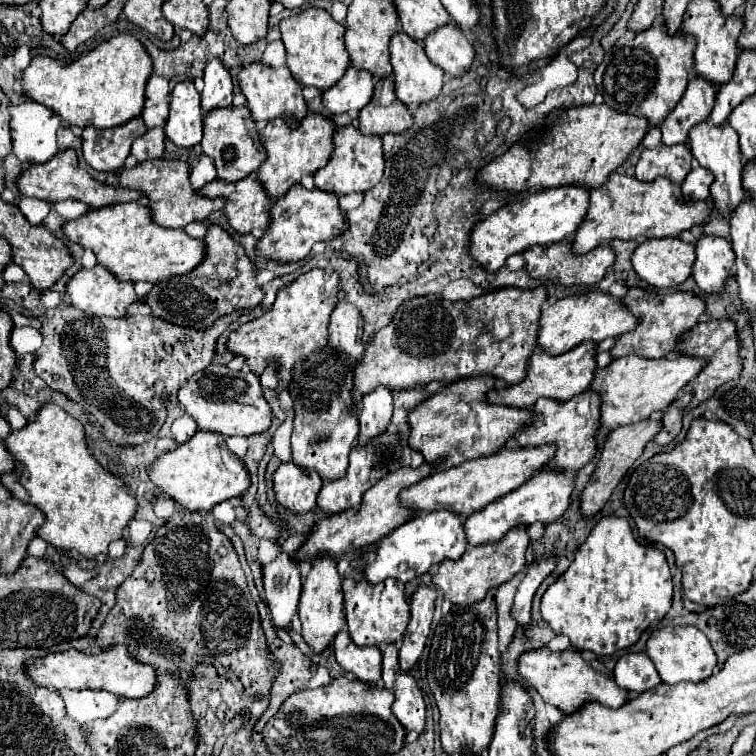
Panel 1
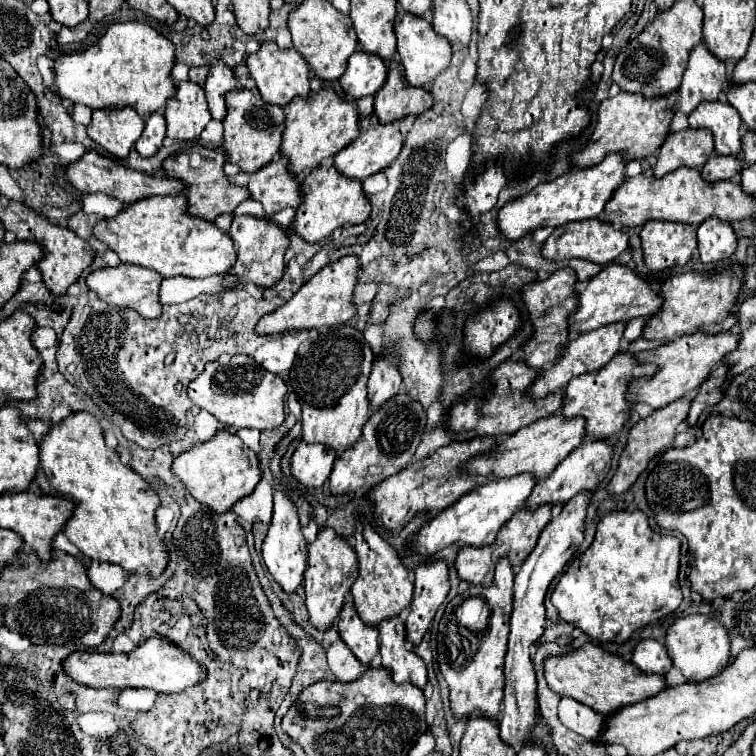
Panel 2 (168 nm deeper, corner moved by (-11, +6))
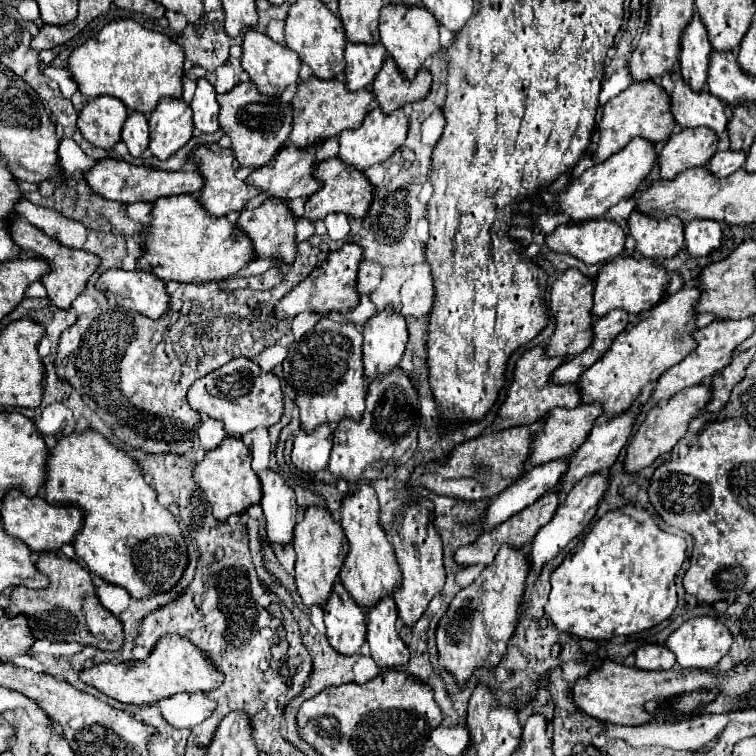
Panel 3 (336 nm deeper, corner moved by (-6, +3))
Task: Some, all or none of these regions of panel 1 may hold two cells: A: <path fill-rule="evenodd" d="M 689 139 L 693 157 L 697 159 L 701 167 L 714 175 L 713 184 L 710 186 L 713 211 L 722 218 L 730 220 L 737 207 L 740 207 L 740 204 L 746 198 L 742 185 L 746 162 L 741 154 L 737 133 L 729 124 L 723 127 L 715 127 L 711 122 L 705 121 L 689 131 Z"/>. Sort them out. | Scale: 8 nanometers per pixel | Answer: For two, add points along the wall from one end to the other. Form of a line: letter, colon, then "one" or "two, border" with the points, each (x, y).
A: one

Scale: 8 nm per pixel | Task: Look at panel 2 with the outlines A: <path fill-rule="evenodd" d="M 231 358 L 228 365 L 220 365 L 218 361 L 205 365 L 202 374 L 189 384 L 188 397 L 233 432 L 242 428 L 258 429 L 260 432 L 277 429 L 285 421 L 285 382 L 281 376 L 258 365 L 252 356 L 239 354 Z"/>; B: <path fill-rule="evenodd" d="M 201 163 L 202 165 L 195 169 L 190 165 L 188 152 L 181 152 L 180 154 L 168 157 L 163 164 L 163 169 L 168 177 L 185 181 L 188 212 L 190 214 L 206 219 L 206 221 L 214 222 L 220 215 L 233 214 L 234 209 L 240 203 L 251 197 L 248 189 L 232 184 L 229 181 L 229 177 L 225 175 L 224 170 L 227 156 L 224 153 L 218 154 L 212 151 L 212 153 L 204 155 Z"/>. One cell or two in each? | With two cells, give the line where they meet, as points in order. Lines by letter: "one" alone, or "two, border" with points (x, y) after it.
A: one
B: one

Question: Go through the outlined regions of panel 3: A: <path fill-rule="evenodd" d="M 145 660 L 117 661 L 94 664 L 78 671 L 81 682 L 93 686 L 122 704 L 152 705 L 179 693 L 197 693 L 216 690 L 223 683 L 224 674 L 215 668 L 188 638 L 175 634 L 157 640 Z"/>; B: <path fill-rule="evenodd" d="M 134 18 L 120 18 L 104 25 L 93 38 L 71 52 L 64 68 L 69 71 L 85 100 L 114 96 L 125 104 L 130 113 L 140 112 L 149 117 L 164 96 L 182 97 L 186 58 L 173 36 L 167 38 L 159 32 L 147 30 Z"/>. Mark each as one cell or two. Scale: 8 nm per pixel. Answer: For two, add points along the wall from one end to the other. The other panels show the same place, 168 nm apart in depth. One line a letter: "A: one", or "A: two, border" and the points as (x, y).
A: one
B: one

